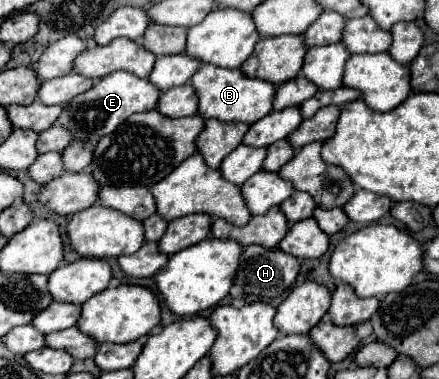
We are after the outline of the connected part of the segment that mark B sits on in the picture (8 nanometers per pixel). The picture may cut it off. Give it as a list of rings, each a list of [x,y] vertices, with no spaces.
[[[201,64],[199,70],[191,76],[191,86],[199,98],[199,116],[203,120],[215,118],[219,122],[243,122],[251,126],[259,118],[271,112],[271,102],[275,96],[275,86],[265,80],[247,78],[239,68],[235,72],[227,72],[227,68],[211,68],[211,64]]]

